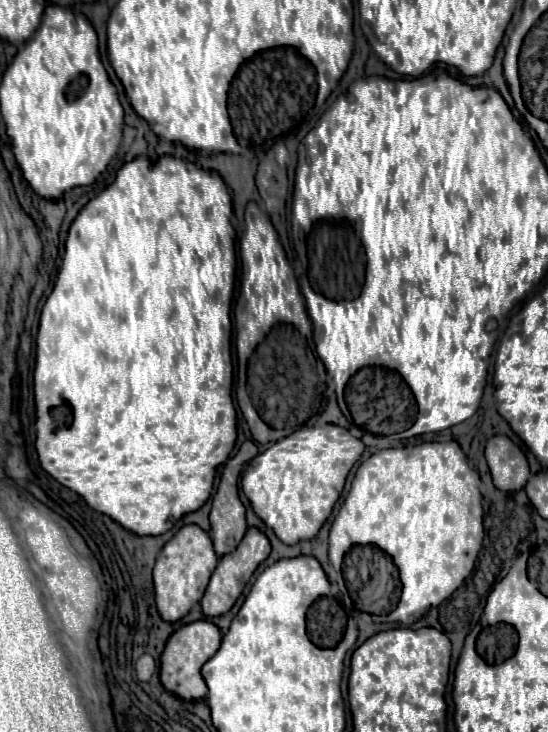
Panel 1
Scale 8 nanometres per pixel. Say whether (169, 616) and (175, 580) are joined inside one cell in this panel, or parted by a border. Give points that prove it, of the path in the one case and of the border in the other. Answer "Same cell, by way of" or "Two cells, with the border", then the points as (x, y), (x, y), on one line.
Same cell, by way of (165, 598)

